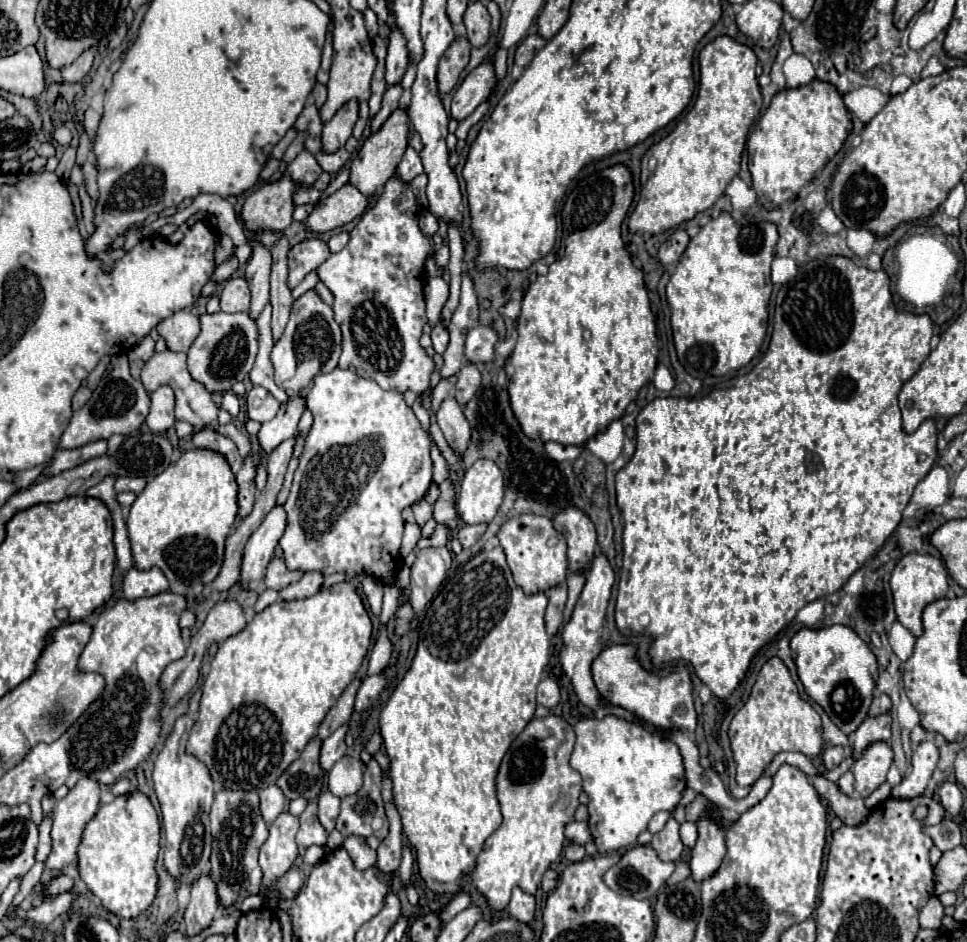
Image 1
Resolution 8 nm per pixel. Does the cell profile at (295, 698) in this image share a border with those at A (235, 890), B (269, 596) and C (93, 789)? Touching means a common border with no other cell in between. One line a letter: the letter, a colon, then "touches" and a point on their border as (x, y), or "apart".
A: touches (237, 789)
B: touches (267, 606)
C: apart

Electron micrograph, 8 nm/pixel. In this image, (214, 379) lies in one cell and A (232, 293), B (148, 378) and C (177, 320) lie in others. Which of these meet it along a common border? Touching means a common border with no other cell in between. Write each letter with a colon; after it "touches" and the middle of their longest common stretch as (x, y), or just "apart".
A: touches (234, 312)
B: touches (195, 379)
C: touches (197, 335)

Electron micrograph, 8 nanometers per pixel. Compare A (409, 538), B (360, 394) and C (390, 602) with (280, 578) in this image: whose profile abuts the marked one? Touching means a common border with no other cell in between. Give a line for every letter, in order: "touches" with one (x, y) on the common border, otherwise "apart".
A: apart
B: touches (290, 569)
C: apart

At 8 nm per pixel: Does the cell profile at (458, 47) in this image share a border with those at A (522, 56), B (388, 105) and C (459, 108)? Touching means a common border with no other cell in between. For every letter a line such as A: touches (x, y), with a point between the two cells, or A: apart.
A: apart
B: apart
C: touches (456, 85)

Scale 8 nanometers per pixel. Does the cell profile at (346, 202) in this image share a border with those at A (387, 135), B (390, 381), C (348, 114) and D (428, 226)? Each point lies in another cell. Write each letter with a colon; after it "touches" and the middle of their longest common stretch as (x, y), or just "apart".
A: touches (360, 191)
B: touches (367, 208)
C: apart
D: apart

